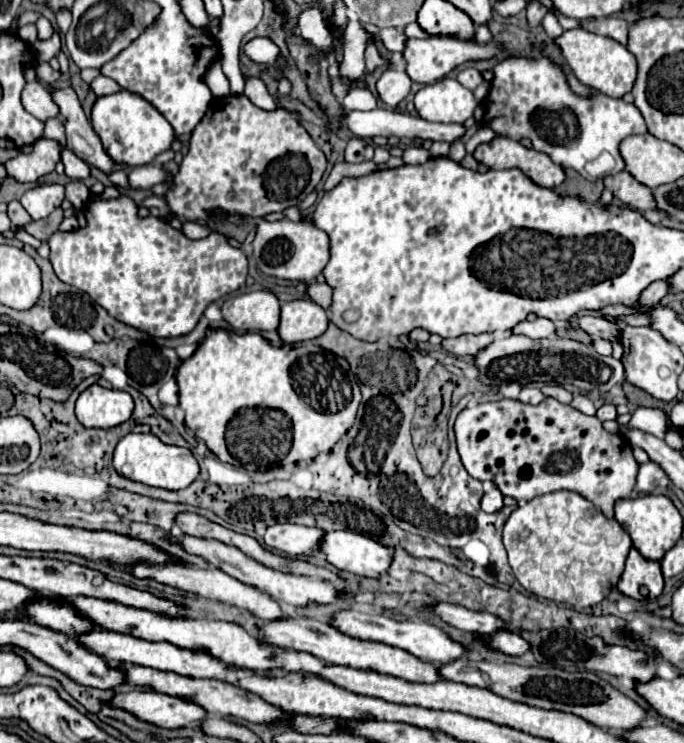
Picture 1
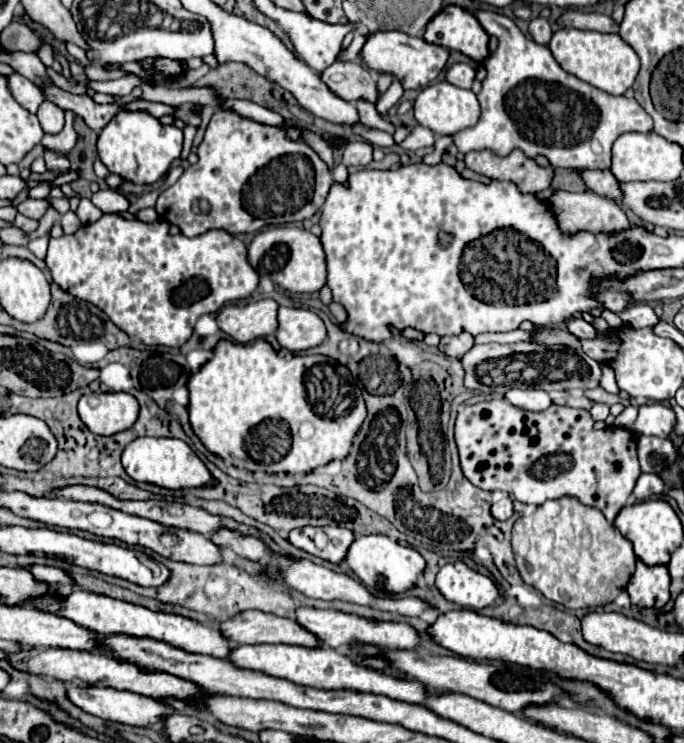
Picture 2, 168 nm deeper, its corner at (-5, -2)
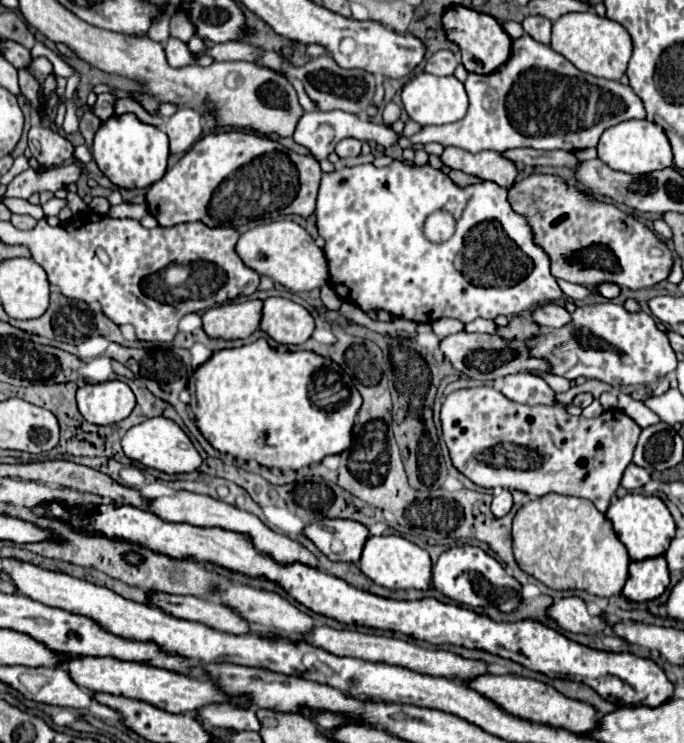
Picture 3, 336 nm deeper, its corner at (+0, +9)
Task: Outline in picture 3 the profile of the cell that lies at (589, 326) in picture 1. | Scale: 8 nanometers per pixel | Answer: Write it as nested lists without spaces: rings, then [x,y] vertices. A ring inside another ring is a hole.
[[[544,304],[532,312],[532,322],[540,328],[560,328],[568,324],[570,314],[558,304]]]

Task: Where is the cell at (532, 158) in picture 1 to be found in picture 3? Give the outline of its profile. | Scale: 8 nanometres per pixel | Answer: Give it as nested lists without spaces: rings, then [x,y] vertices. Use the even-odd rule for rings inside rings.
[[[450,146],[450,148],[444,148],[444,152],[440,154],[440,160],[444,166],[452,170],[462,170],[466,174],[478,176],[480,180],[490,180],[504,188],[510,188],[518,176],[518,168],[510,160],[502,158],[502,154],[498,152],[472,154]]]

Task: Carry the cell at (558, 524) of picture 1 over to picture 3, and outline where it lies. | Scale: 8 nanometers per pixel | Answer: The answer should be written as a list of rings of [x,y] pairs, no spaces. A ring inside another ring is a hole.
[[[546,494],[530,504],[522,506],[514,516],[514,556],[520,568],[542,584],[554,590],[584,590],[596,596],[616,596],[622,592],[626,578],[628,578],[628,552],[624,544],[618,540],[616,532],[612,530],[610,520],[596,510],[590,500],[574,498],[574,496],[560,496],[560,494]]]

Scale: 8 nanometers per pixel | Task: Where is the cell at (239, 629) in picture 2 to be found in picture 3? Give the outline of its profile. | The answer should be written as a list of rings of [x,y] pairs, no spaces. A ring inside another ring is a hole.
[[[148,592],[148,598],[152,606],[180,620],[200,622],[228,634],[246,634],[250,630],[244,618],[216,600],[204,600],[198,596],[172,596],[164,592]]]

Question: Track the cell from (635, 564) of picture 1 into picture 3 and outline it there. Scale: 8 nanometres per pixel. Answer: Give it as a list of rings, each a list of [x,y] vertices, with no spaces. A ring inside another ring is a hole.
[[[664,556],[640,560],[630,564],[628,582],[624,586],[624,596],[632,602],[646,602],[662,596],[668,588],[668,566]]]

